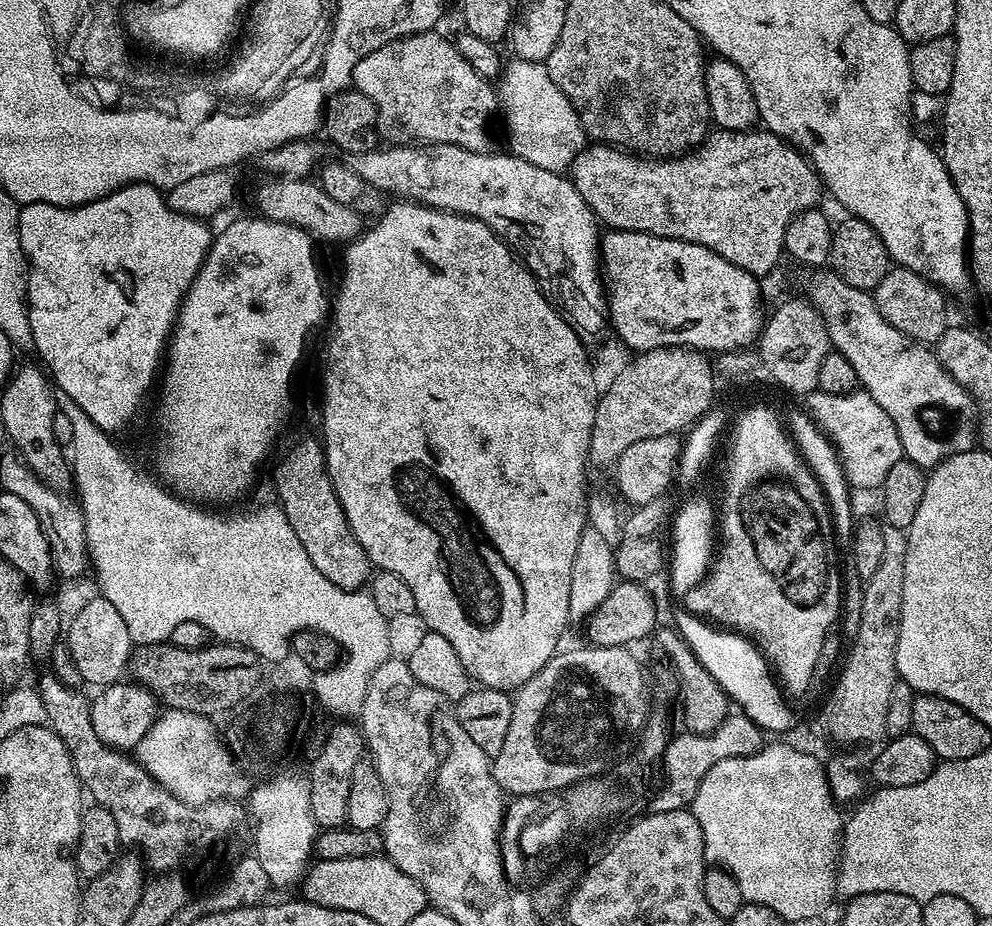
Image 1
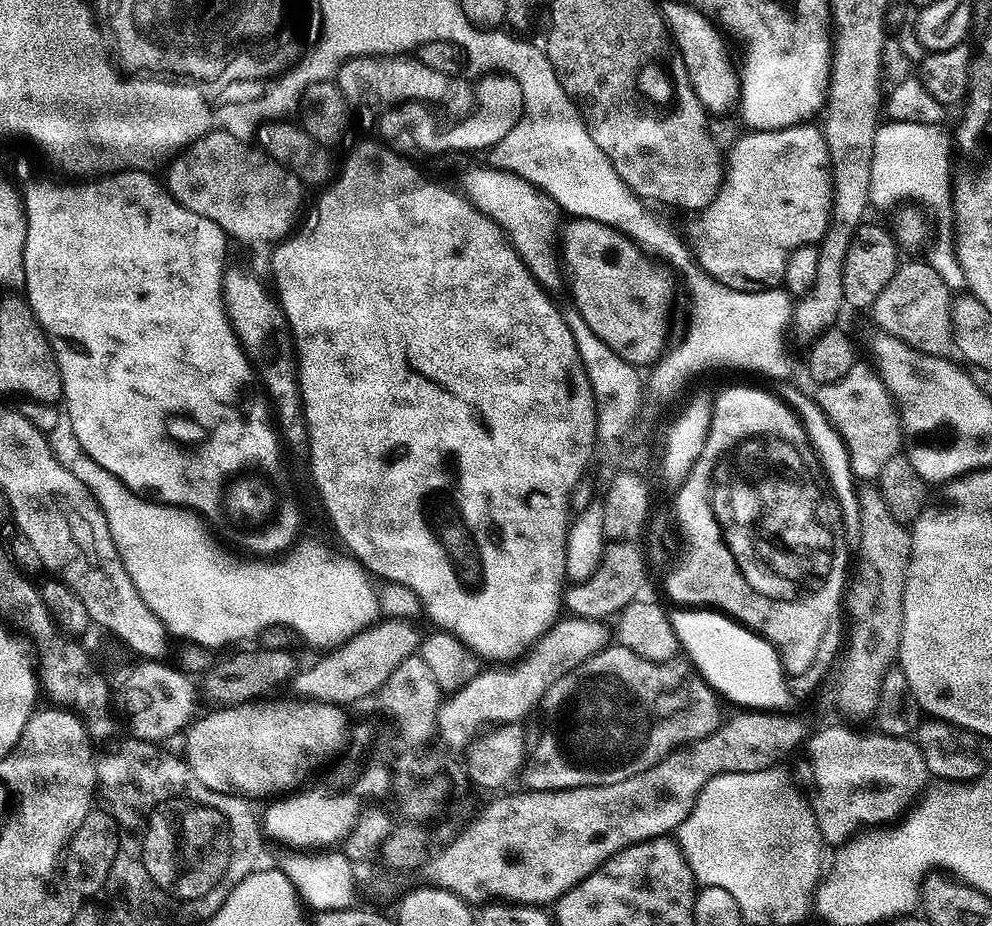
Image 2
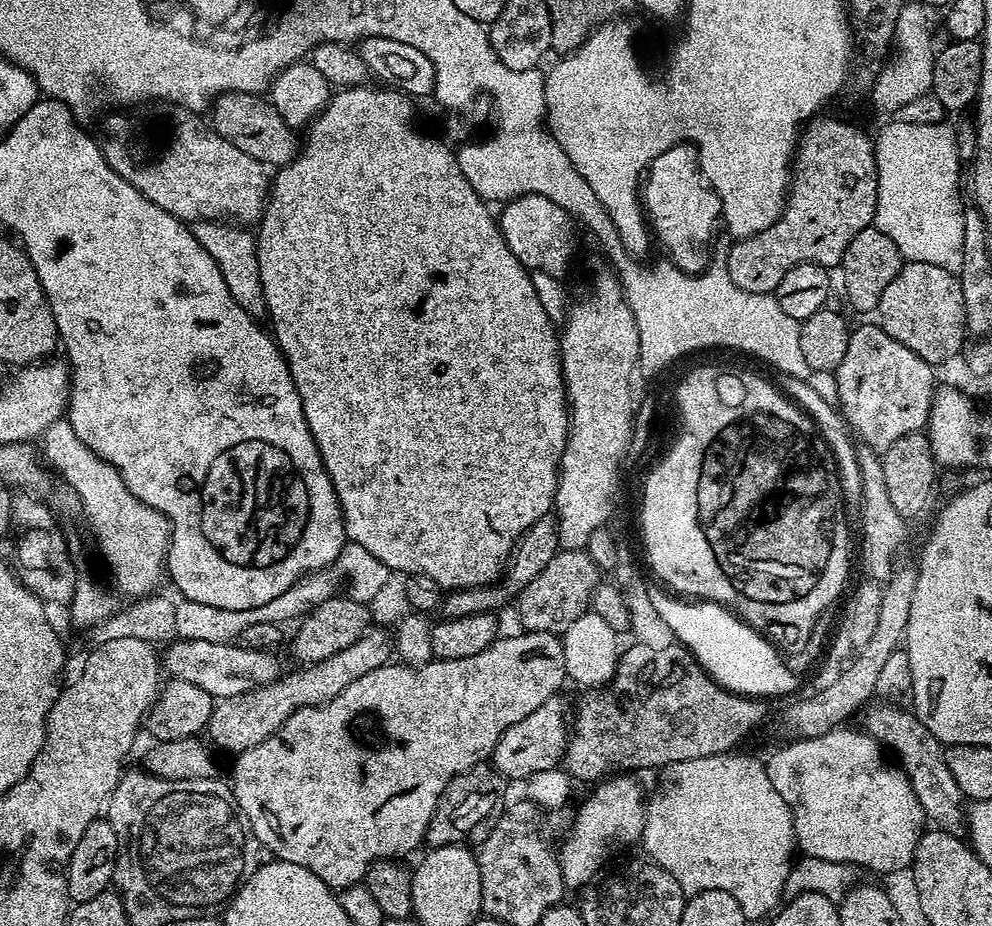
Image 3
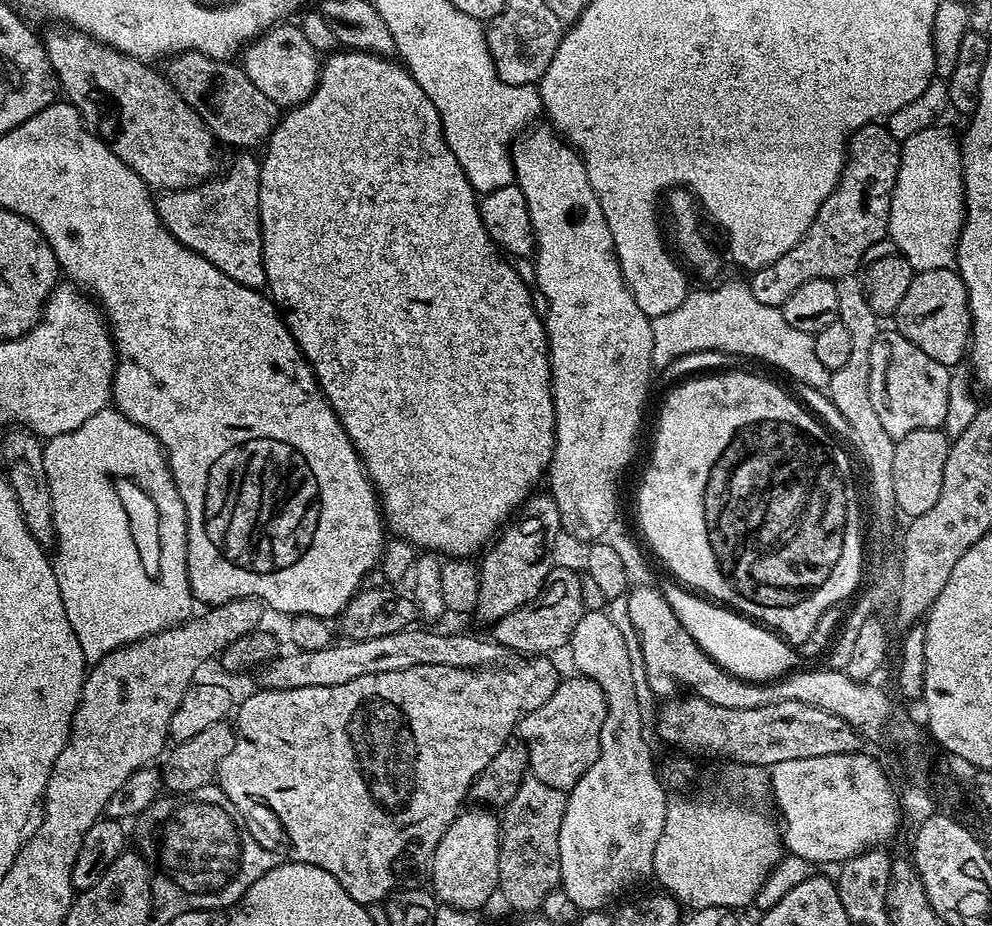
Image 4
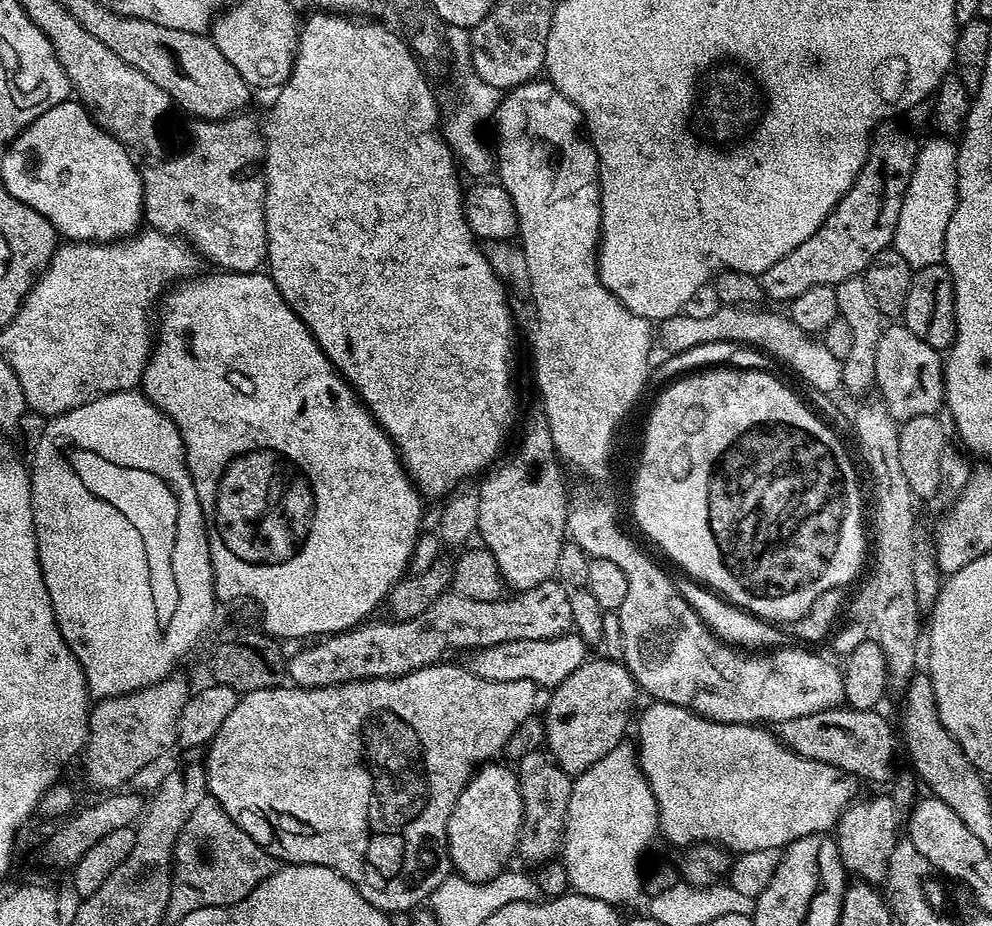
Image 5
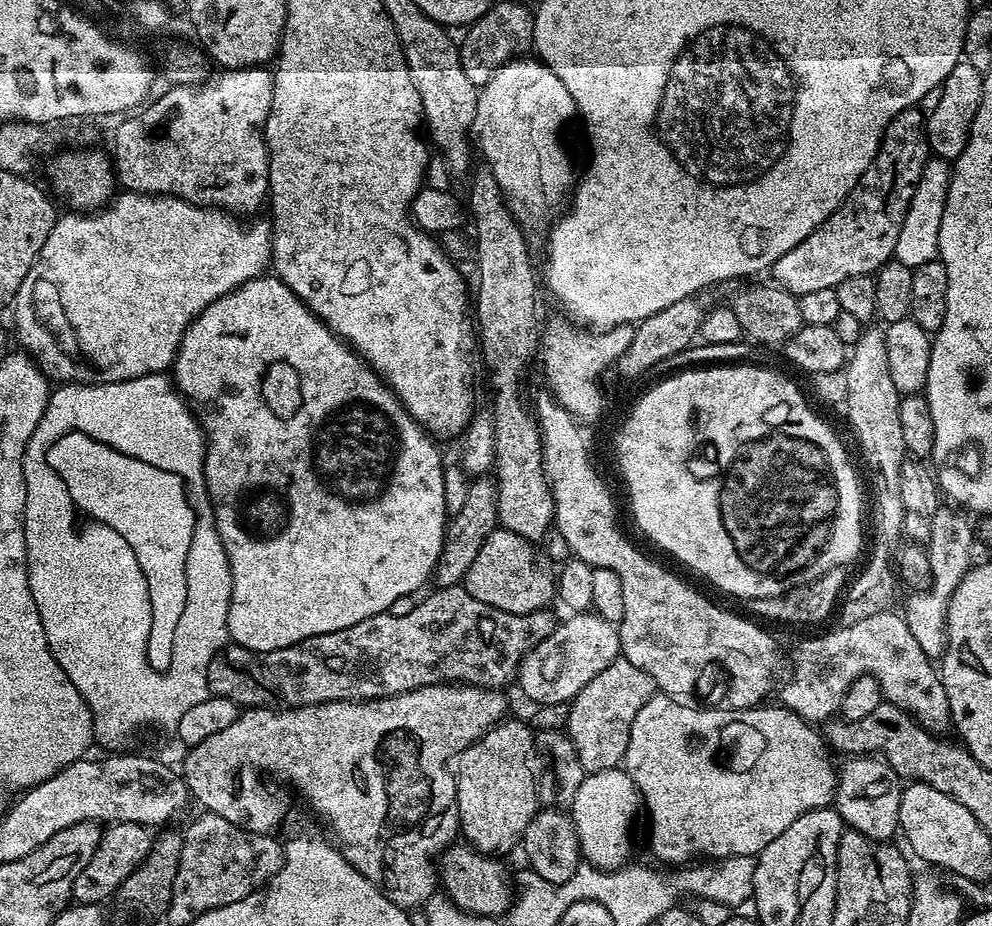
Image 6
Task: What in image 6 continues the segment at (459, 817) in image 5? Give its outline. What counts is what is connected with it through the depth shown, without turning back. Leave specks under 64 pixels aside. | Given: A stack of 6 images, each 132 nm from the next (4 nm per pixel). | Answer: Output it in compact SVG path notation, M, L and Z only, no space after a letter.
M505 718L495 724L486 735L476 740L472 747L461 752L454 764L456 774L455 811L460 811L460 828L464 831L463 839L478 852L500 854L508 852L524 839L526 826L538 811L536 795L536 772L534 764L528 759L534 756L534 732L522 719Z

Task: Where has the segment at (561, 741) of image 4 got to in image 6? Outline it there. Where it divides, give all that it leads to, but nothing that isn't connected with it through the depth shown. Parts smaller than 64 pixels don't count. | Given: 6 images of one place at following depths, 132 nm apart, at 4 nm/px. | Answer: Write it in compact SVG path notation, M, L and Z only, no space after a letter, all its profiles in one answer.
M623 658L606 666L606 670L602 670L594 678L590 678L586 686L582 686L580 693L570 702L566 734L578 750L578 758L585 773L614 768L623 761L634 718L638 718L638 710L642 710L642 706L650 702L653 694L654 685L650 674L638 670L638 666Z

